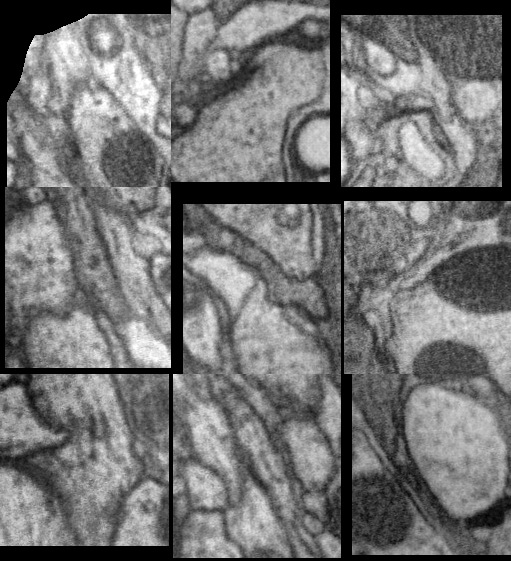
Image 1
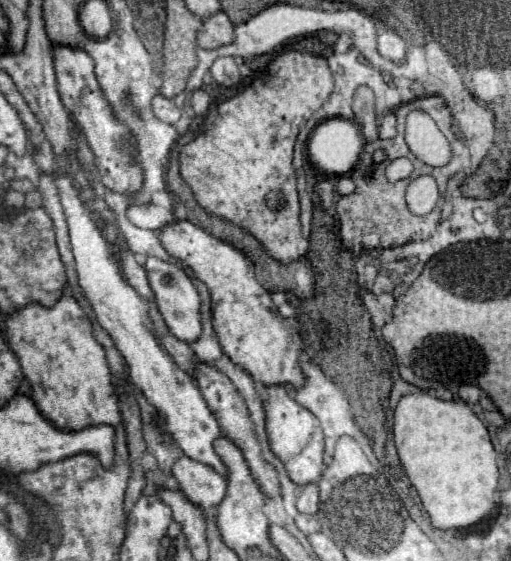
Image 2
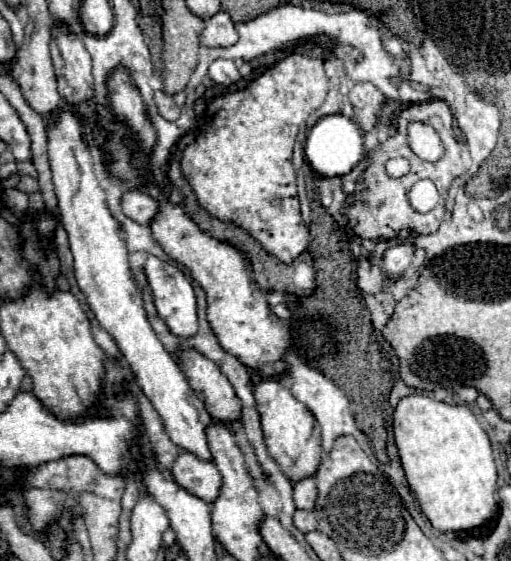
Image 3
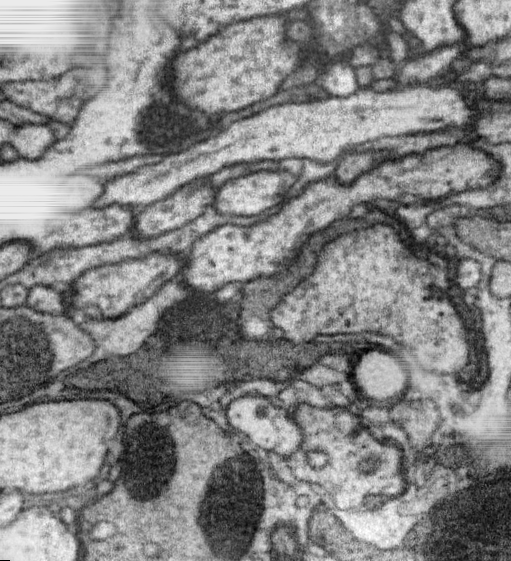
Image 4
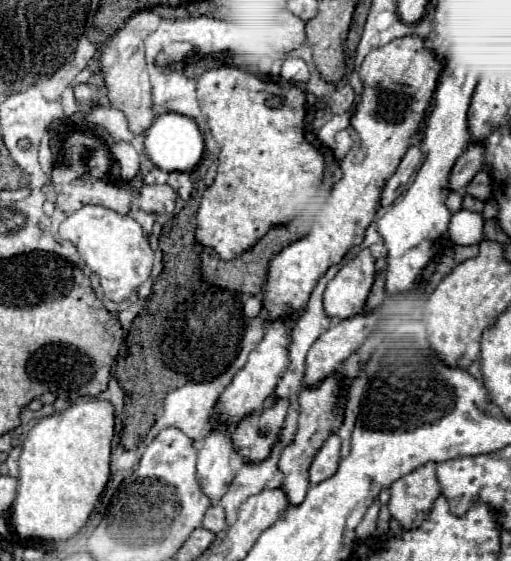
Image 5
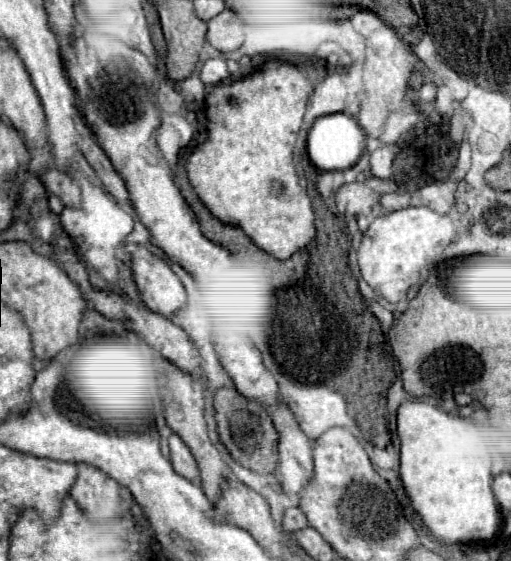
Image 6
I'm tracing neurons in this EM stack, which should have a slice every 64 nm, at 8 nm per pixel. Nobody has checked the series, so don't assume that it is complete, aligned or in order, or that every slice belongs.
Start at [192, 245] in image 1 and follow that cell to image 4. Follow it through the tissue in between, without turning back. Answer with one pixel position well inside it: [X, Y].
[348, 168]

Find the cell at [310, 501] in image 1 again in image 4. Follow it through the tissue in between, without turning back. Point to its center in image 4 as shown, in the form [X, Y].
[49, 300]

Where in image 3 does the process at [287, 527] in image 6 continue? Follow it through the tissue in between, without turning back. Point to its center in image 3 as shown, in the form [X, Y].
[305, 521]

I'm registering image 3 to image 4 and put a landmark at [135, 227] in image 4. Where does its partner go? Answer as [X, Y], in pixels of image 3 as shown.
[219, 407]

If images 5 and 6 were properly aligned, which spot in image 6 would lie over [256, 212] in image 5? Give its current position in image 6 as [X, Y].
[254, 212]

